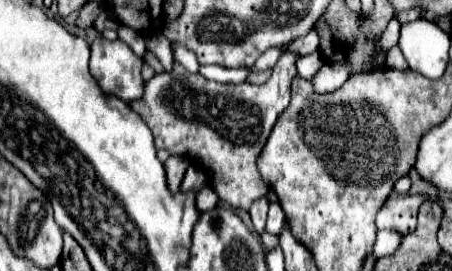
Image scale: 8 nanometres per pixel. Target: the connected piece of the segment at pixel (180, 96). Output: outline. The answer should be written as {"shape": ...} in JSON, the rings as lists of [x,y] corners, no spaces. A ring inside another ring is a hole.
{"shape":[[[292,51],[282,55],[272,69],[272,77],[264,85],[222,85],[198,73],[188,73],[182,65],[174,63],[174,71],[150,79],[144,87],[144,97],[130,103],[130,107],[138,111],[152,131],[156,149],[166,149],[170,155],[200,159],[220,201],[232,207],[250,209],[252,201],[268,193],[256,169],[256,159],[278,115],[288,107],[290,83],[298,73],[298,57],[300,55]]]}

